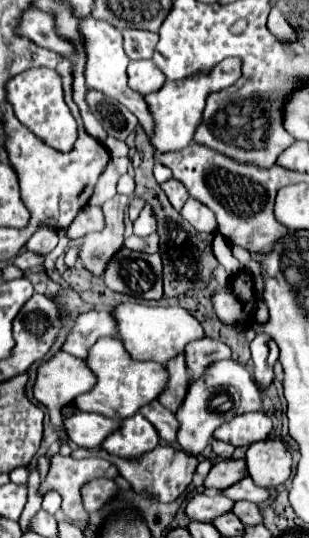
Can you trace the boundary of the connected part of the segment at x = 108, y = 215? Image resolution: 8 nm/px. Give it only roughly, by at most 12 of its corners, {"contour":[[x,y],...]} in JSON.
{"contour":[[117,193],[103,203],[105,229],[89,233],[79,263],[93,275],[123,245],[129,197]]}

